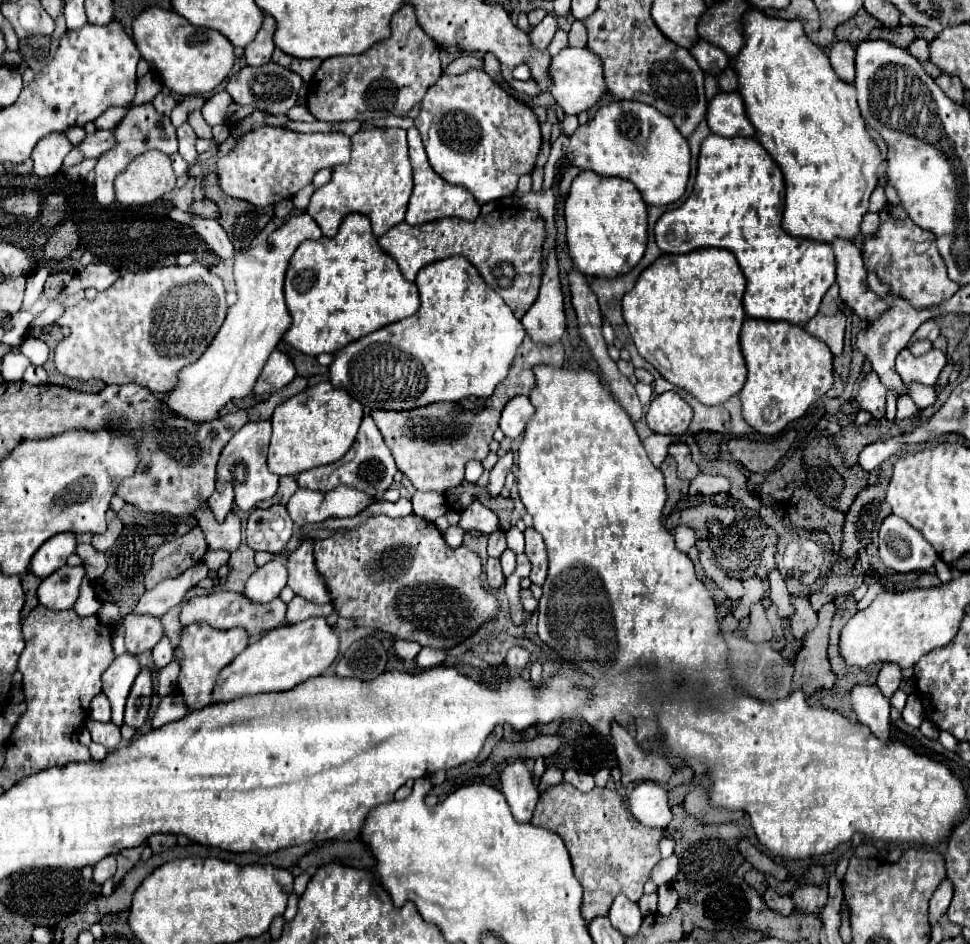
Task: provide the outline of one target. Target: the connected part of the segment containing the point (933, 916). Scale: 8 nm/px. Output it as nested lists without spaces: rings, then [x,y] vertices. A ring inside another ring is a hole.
[[[944,878],[930,900],[930,924],[932,926],[946,914],[952,902],[952,896],[954,896],[954,884],[950,882],[950,878]]]

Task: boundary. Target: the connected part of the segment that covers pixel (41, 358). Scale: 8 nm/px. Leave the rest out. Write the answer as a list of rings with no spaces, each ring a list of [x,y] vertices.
[[[24,340],[20,350],[24,356],[30,358],[34,366],[42,366],[48,360],[48,346],[42,340]]]

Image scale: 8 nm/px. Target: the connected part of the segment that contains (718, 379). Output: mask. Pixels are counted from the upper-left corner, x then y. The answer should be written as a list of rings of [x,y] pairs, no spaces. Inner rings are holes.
[[[700,248],[690,254],[662,254],[646,268],[636,286],[624,296],[622,312],[630,336],[644,360],[648,360],[668,382],[690,392],[704,406],[724,404],[746,384],[746,362],[740,352],[740,328],[746,320],[742,296],[746,278],[726,248]]]

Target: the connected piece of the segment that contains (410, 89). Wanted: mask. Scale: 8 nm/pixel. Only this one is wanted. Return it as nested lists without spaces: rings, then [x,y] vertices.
[[[404,4],[390,20],[392,36],[374,44],[360,56],[334,56],[322,62],[310,80],[308,112],[318,120],[376,120],[386,116],[404,116],[424,98],[424,92],[440,78],[440,48],[426,36],[414,16],[414,8]]]

